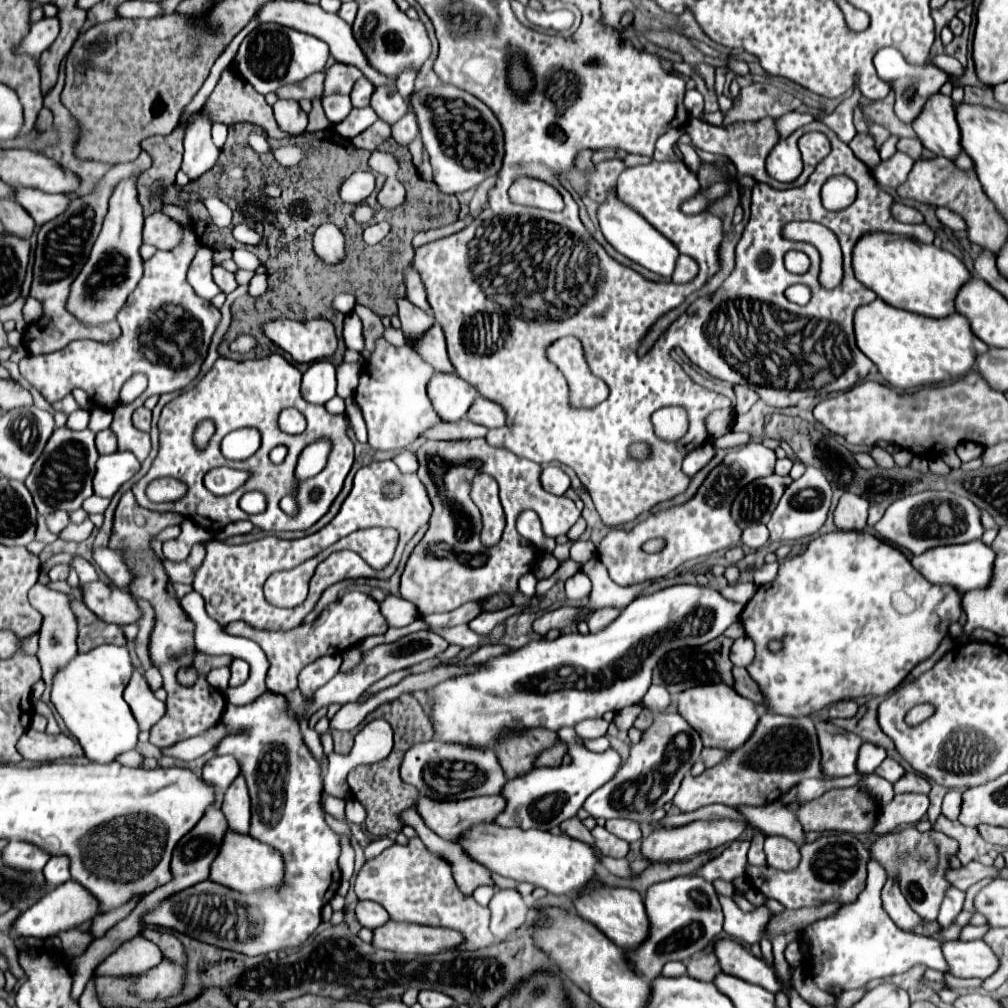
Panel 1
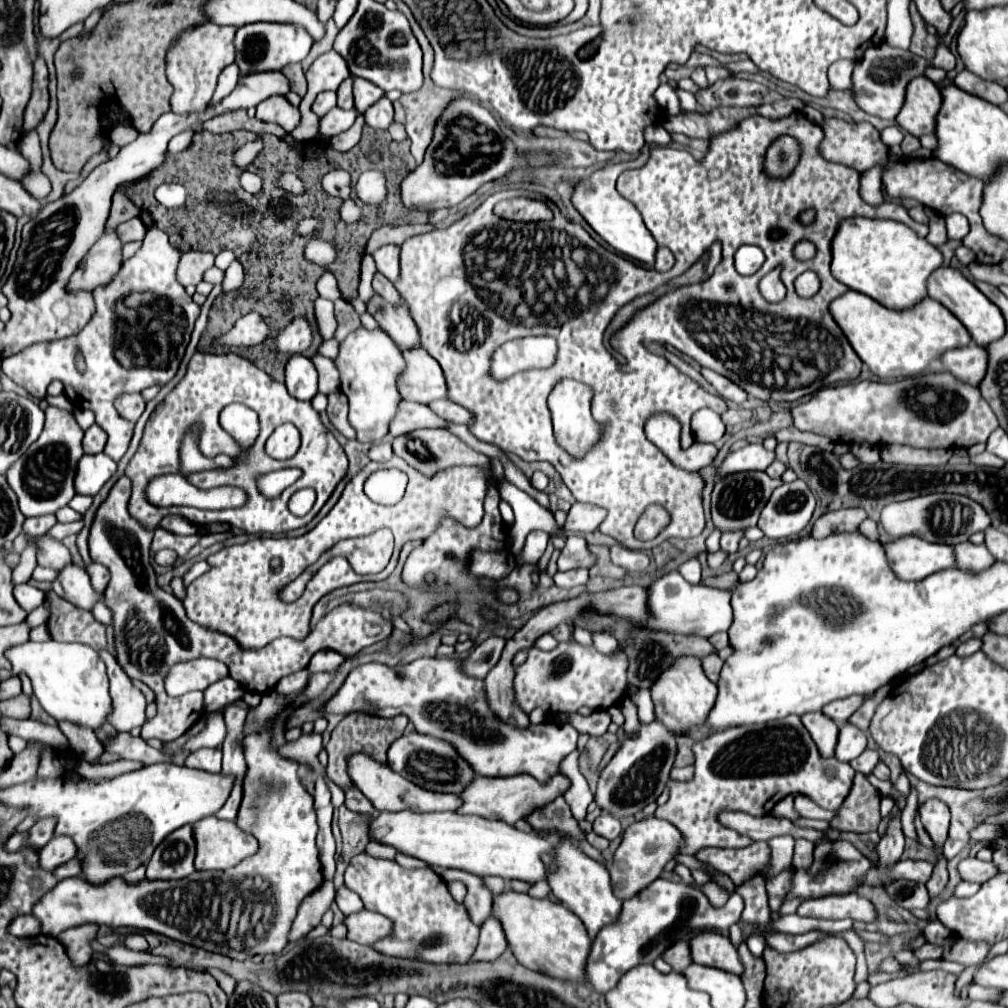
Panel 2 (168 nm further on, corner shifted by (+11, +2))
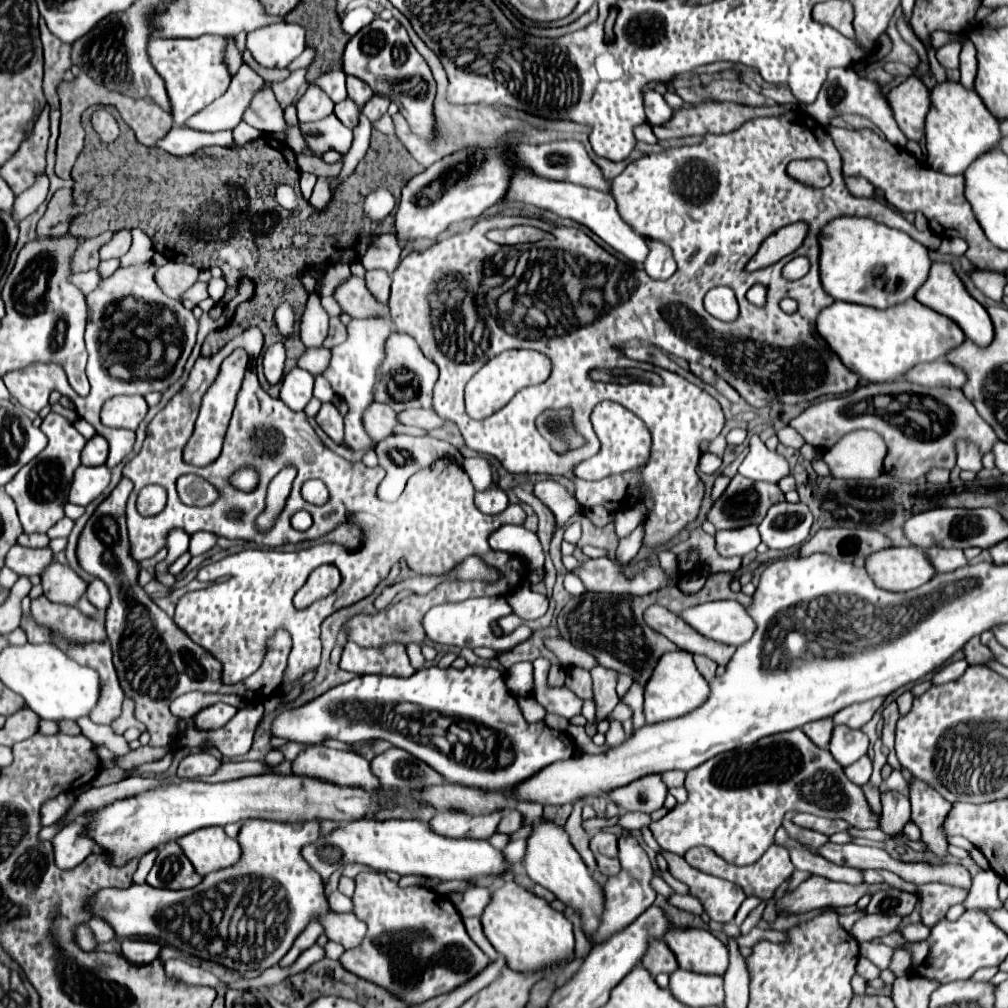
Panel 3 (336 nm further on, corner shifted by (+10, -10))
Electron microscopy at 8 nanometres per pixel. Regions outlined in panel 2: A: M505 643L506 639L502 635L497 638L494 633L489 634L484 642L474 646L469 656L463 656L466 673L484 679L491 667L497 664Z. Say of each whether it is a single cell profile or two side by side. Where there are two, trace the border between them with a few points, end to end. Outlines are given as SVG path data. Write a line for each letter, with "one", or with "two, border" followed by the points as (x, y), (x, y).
A: one

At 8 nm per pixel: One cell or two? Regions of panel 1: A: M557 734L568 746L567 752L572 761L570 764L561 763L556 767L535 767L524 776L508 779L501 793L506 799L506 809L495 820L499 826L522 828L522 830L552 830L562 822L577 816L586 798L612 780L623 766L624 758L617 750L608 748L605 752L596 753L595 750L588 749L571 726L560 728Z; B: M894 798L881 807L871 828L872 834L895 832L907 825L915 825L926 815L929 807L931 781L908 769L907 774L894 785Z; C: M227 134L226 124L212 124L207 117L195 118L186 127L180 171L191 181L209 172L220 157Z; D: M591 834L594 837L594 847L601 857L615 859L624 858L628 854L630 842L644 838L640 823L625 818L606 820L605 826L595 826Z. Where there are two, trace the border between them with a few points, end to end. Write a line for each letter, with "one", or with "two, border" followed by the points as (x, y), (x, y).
A: one
B: two, border (895, 794), (914, 792), (924, 793), (928, 796)
C: two, border (213, 124), (210, 127), (210, 137), (212, 142), (220, 149)
D: two, border (604, 827), (616, 836), (628, 843)

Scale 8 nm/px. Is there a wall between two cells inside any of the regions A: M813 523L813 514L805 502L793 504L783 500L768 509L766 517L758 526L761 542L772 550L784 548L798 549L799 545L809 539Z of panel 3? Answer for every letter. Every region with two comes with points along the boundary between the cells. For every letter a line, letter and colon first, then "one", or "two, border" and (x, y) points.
A: one

